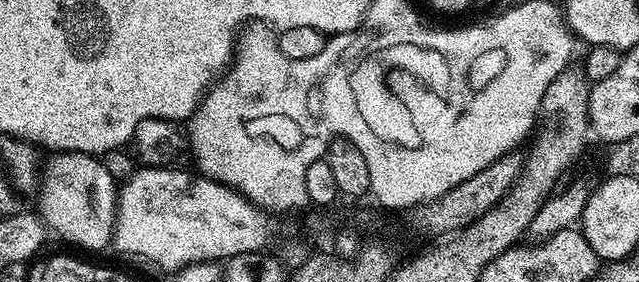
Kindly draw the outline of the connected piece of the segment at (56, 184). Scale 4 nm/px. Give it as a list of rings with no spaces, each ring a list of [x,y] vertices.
[[[54,152],[49,155],[51,157],[47,160],[45,159],[44,165],[40,170],[40,185],[36,195],[36,210],[40,215],[47,231],[51,235],[54,234],[58,238],[63,238],[66,242],[71,242],[74,246],[79,246],[82,250],[102,250],[107,245],[111,245],[112,239],[114,237],[114,224],[116,221],[116,205],[117,205],[117,195],[116,195],[116,181],[113,176],[108,174],[107,169],[102,163],[101,157],[92,154],[81,154],[80,152]]]

